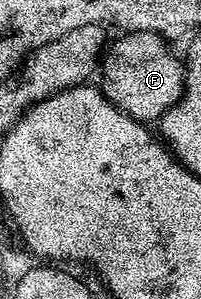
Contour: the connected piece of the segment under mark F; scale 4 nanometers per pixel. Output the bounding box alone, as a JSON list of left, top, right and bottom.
[101,32,184,121]

